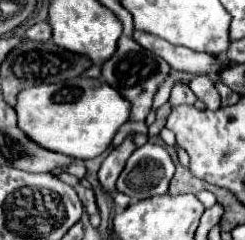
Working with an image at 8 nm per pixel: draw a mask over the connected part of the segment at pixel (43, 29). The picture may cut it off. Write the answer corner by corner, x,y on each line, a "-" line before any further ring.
40,21
36,25
32,25
28,31
26,31
26,37
32,39
32,41
50,41
52,37
52,29
46,21

